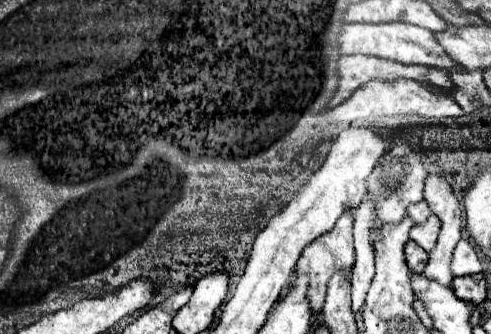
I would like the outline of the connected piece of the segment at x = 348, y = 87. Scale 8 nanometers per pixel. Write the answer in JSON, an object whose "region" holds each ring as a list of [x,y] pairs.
{"region":[[[355,54],[355,56],[341,56],[337,60],[337,80],[339,86],[333,94],[333,98],[327,102],[325,108],[335,108],[337,104],[341,104],[347,96],[351,96],[359,86],[363,86],[367,80],[395,80],[395,78],[409,78],[409,80],[419,80],[419,82],[431,82],[439,88],[451,88],[451,80],[449,76],[439,70],[439,68],[429,68],[429,66],[421,66],[421,64],[399,64],[393,60],[383,60],[383,58],[375,58],[375,56],[363,56],[363,54]]]}

